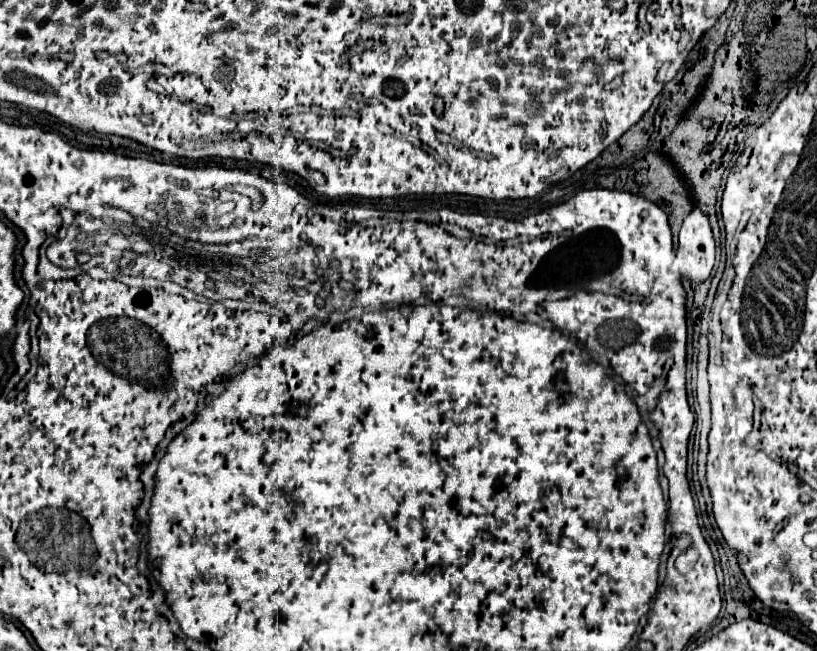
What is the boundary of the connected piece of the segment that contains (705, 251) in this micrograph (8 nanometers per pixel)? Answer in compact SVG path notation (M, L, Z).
M694 208L680 228L680 244L672 268L692 284L698 284L712 274L714 260L716 242L708 216L700 208Z

